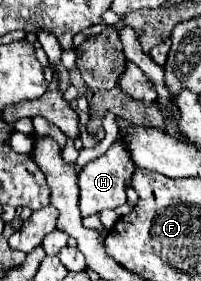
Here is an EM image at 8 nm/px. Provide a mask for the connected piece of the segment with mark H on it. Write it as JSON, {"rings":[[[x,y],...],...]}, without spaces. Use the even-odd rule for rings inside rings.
{"rings":[[[114,142],[110,146],[110,150],[92,160],[80,174],[78,174],[78,186],[80,186],[80,210],[82,216],[90,216],[90,214],[98,214],[106,208],[118,208],[122,204],[126,204],[126,186],[130,186],[132,182],[132,174],[134,174],[134,162],[130,162],[130,154],[126,154],[126,146],[122,146],[122,142]]]}

